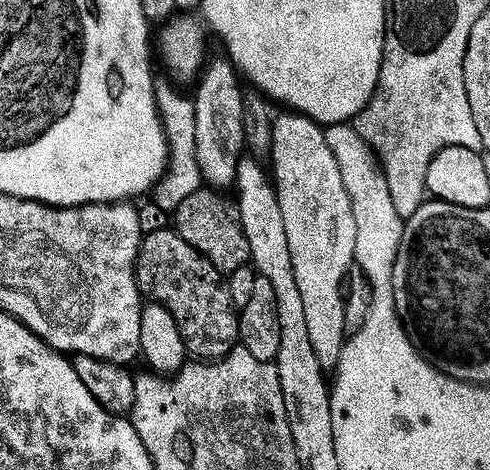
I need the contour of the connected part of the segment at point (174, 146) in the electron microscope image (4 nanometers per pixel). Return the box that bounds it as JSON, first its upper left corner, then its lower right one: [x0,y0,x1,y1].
[150,81,202,212]

